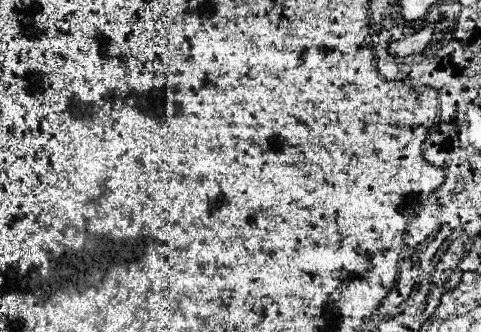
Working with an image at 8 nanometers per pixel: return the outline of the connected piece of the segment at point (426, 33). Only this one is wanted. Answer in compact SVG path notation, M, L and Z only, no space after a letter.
M427 24L423 30L411 34L411 36L405 36L401 40L395 40L389 44L389 54L391 56L409 56L409 54L419 54L423 52L423 48L431 42L431 36L435 32L435 26L433 24Z

